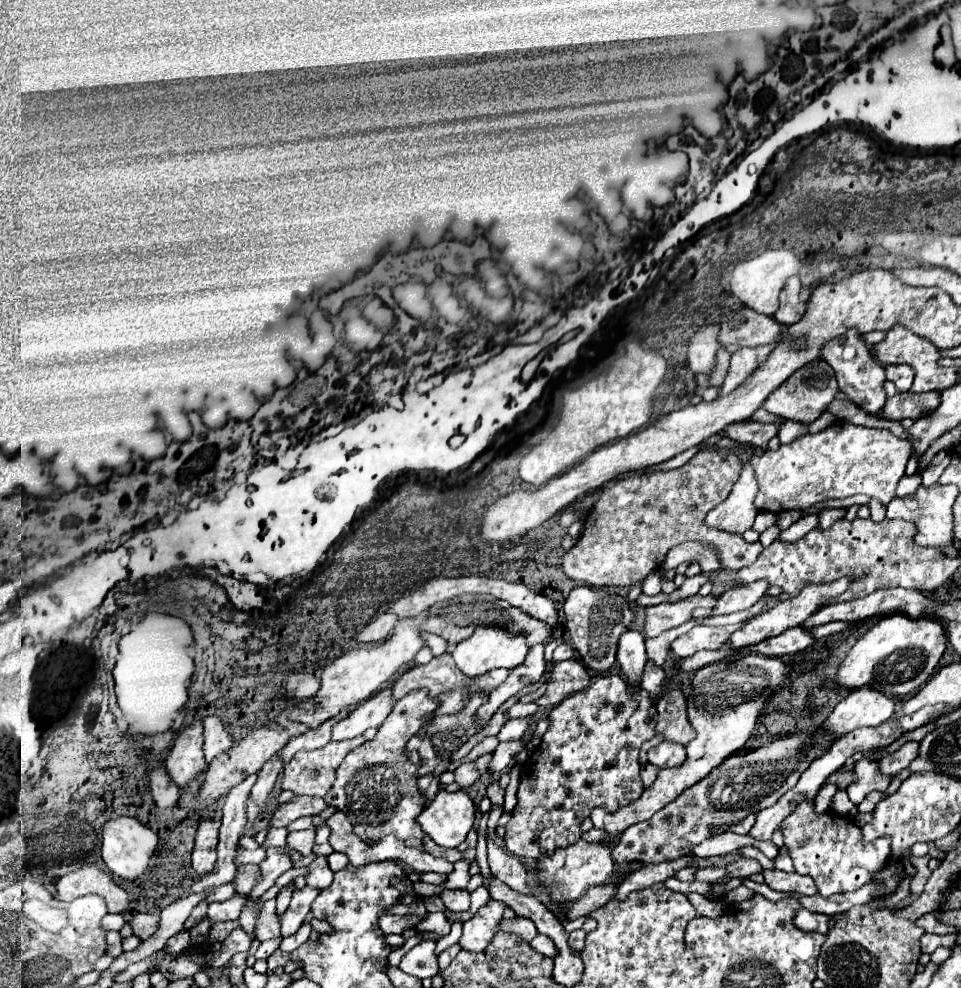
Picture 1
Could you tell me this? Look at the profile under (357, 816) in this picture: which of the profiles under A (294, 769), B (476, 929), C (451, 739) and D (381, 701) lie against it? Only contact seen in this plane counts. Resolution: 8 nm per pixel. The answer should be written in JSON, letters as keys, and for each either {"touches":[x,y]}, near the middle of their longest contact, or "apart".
{"A":{"touches":[340,764]},"B":"apart","C":{"touches":[415,751]},"D":{"touches":[386,717]}}

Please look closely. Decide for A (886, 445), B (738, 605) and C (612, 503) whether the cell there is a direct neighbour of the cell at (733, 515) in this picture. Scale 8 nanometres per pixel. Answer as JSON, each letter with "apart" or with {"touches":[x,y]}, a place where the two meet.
{"A":{"touches":[757,484]},"B":"apart","C":{"touches":[722,502]}}

